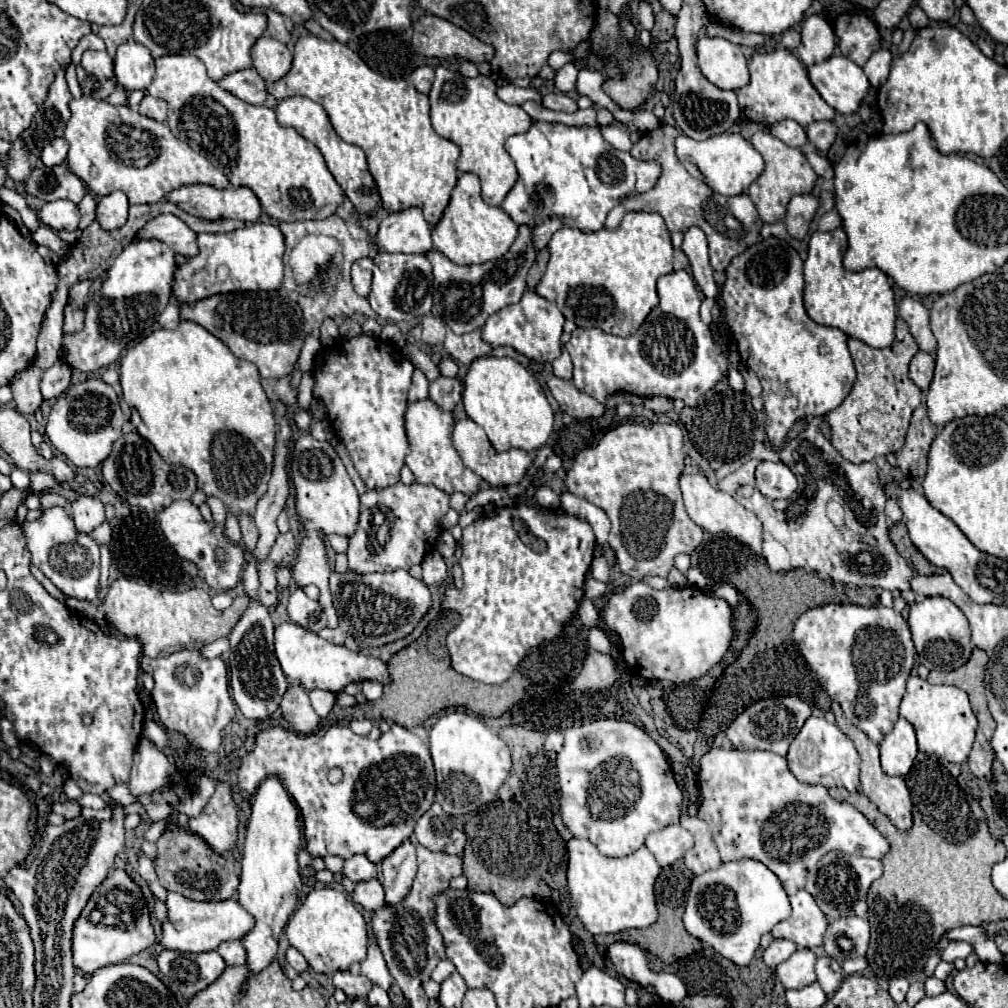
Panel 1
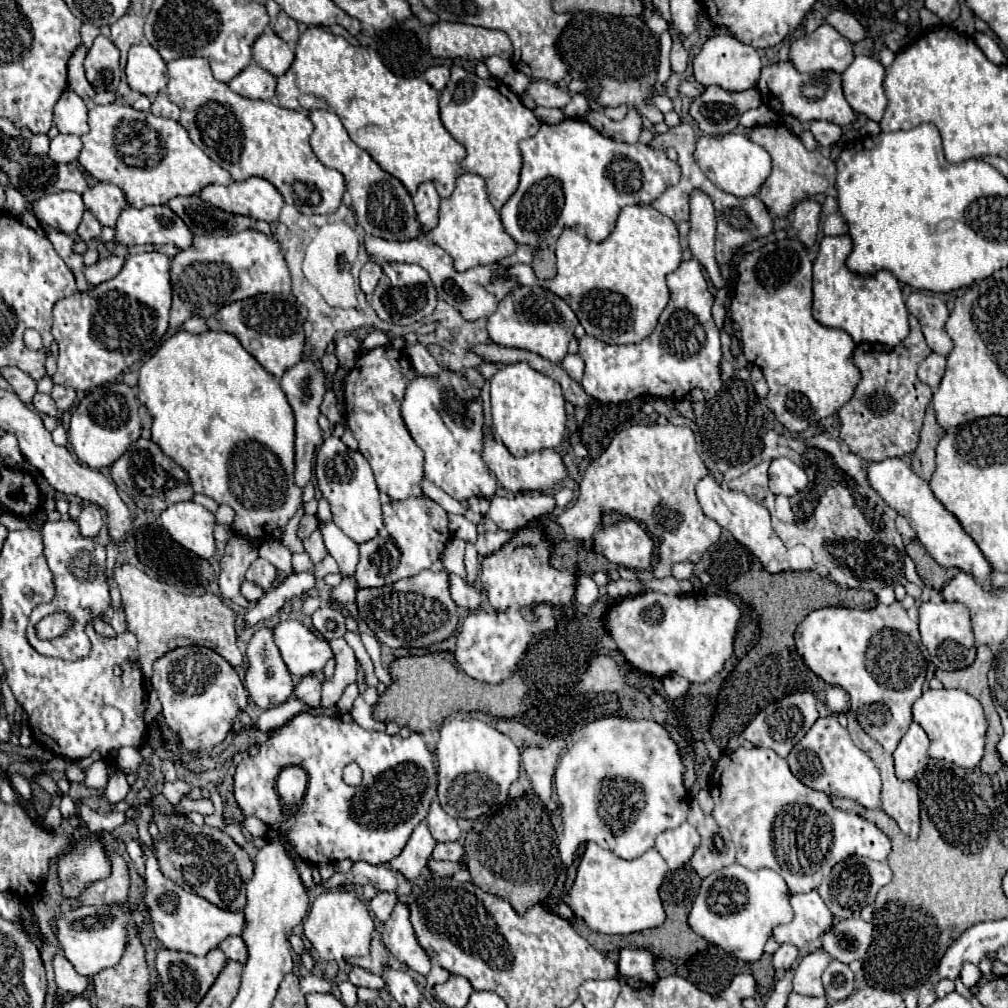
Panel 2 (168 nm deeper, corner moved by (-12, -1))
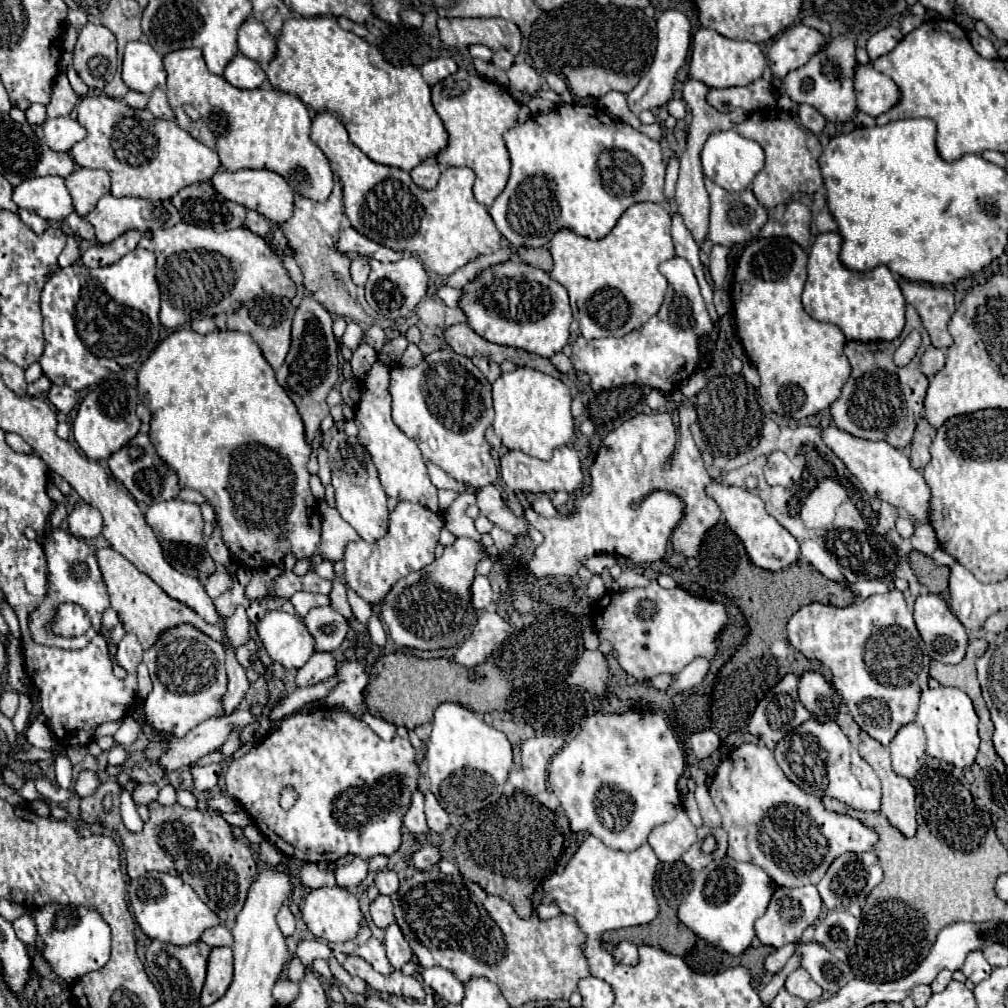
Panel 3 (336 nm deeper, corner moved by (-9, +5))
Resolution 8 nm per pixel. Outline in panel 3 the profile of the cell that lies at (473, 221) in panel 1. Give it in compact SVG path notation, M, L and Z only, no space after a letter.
M319 111L315 115L311 141L325 153L331 169L339 175L343 183L345 213L353 229L365 237L391 249L417 253L423 265L441 277L455 273L481 253L487 255L501 249L503 235L497 231L487 207L477 203L473 197L473 169L447 167L435 189L419 189L407 171L371 161L349 141L343 123L327 111Z

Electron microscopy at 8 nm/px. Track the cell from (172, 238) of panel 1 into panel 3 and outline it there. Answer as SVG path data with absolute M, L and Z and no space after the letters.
M103 195L99 199L97 207L85 219L95 227L99 243L111 243L115 237L119 237L119 235L123 235L131 229L145 233L145 231L155 231L155 229L169 229L169 227L175 227L181 221L177 209L173 207L173 203L169 199L165 199L165 201L135 199L135 197L117 199L113 195Z

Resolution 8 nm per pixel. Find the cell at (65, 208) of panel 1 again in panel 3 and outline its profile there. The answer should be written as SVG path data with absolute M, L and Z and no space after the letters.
M33 177L31 181L23 181L23 185L15 187L13 201L49 223L65 221L75 211L63 177Z

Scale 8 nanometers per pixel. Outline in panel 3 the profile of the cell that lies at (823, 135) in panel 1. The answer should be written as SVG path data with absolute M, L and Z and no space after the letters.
M799 105L799 121L815 135L821 135L827 123L827 119L817 109L811 109L811 105Z

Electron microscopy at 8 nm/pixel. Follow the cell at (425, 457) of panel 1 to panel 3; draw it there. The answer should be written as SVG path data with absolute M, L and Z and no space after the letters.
M441 349L427 355L417 367L397 365L391 369L389 393L393 397L393 421L411 439L417 441L423 459L441 467L455 481L463 481L475 489L493 485L497 479L497 467L491 457L491 447L485 441L485 429L493 423L491 383L475 369L469 357L457 355L451 349Z

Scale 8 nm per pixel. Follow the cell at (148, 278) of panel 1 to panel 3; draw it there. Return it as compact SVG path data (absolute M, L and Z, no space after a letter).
M137 247L115 265L87 269L81 263L61 269L51 277L41 293L41 313L43 313L43 333L45 351L41 355L41 369L55 385L69 385L81 391L109 373L117 373L135 361L145 361L159 341L159 303L161 293L155 279L155 253Z

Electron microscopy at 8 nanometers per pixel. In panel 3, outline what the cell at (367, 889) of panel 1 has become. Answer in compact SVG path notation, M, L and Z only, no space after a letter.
M379 895L375 901L371 901L371 919L377 927L387 927L395 917L393 917L393 903L387 895Z

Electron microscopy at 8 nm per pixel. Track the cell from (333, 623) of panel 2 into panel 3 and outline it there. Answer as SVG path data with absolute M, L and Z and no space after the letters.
M331 605L311 609L305 617L305 625L315 639L317 651L335 651L349 633L347 619Z

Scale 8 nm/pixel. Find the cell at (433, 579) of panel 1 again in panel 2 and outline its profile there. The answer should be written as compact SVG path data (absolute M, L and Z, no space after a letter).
M450 575L450 595L458 607L468 609L468 611L476 611L482 605L480 591L458 575Z

